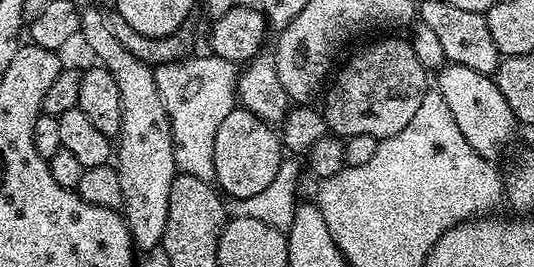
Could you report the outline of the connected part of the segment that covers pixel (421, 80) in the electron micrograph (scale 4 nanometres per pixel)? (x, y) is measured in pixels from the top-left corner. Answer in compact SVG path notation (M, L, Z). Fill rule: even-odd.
M385 35L382 41L373 41L353 53L341 70L328 82L323 116L325 128L342 139L355 135L371 135L378 141L399 135L419 111L423 95L430 88L427 70L419 63L412 44L400 41L397 35Z

